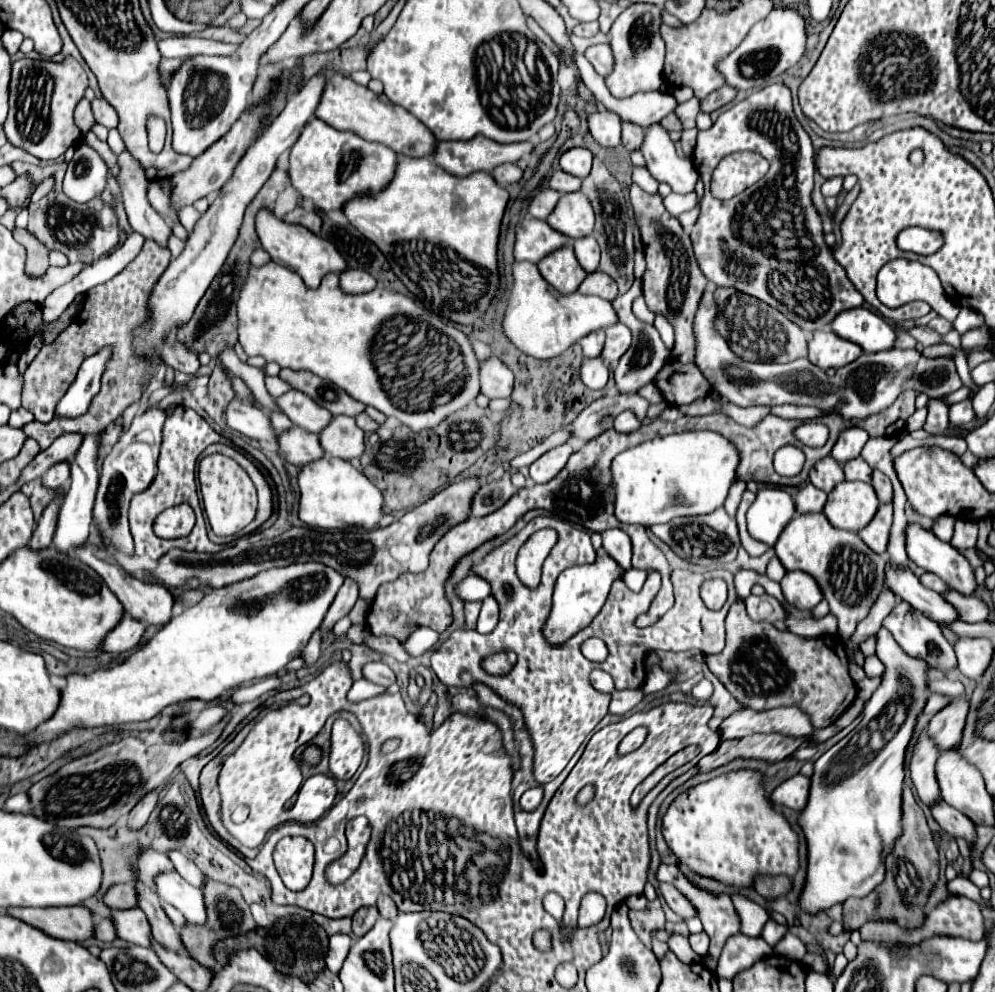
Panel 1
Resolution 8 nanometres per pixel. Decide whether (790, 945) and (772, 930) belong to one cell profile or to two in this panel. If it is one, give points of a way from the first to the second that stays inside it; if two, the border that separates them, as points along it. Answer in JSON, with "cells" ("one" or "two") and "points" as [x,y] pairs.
{"cells":"two","points":[[773,948],[789,932]]}

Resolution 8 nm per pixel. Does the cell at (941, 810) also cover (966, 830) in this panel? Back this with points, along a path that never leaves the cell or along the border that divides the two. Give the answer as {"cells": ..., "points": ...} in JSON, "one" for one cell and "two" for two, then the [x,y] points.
{"cells":"one","points":[[960,826]]}

